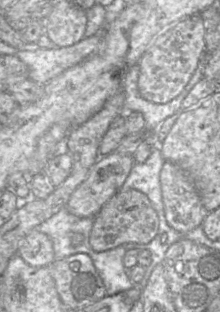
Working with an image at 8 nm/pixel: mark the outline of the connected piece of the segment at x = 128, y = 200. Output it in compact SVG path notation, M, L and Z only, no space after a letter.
M135 189L118 190L93 218L89 236L91 248L96 252L114 249L128 243L149 243L158 232L159 220L145 194Z

